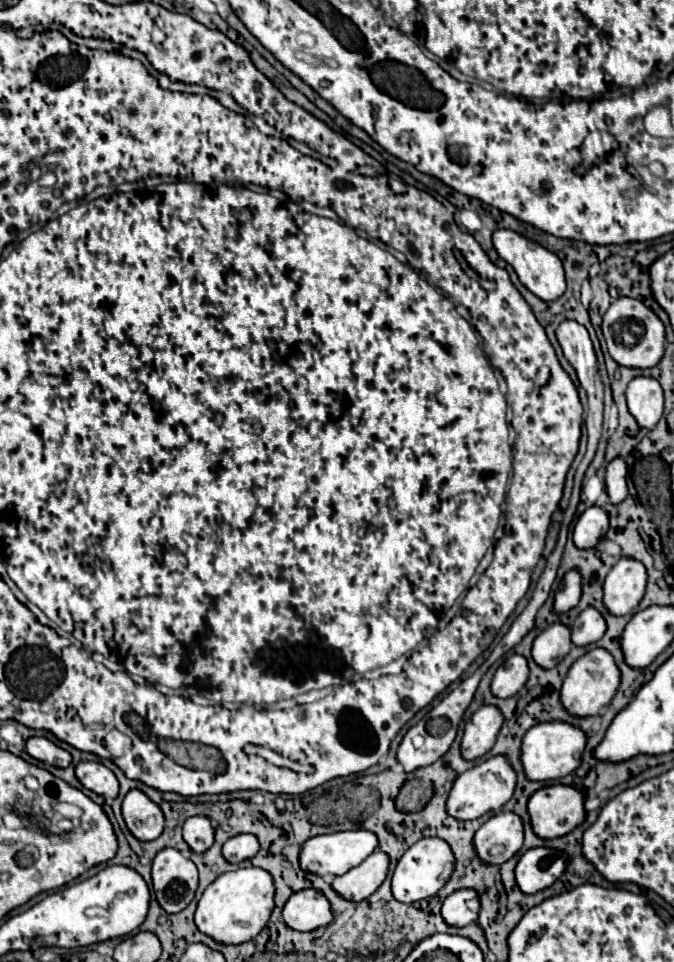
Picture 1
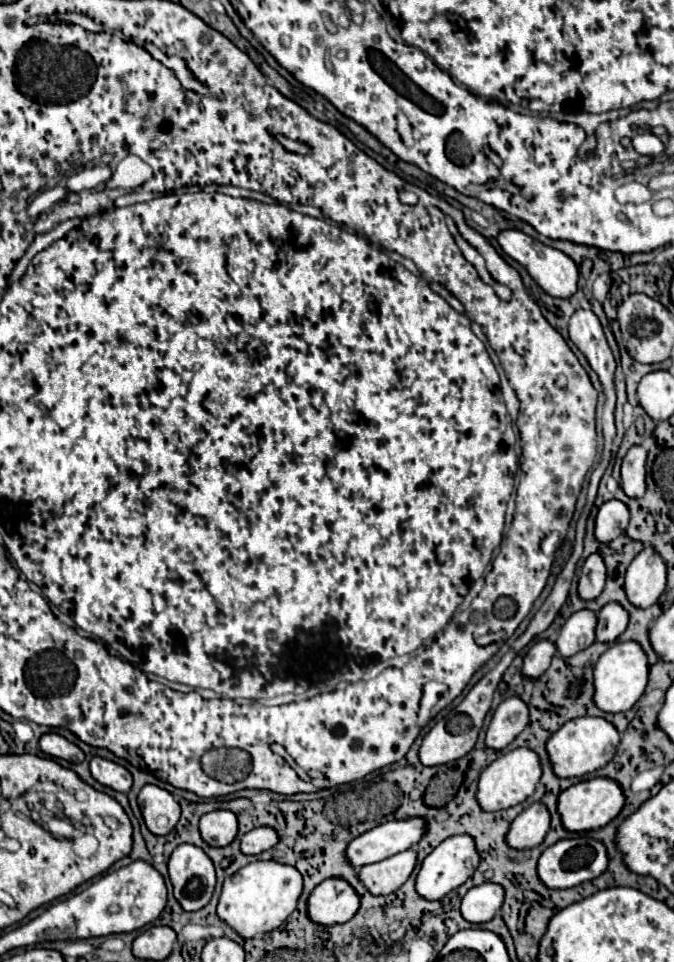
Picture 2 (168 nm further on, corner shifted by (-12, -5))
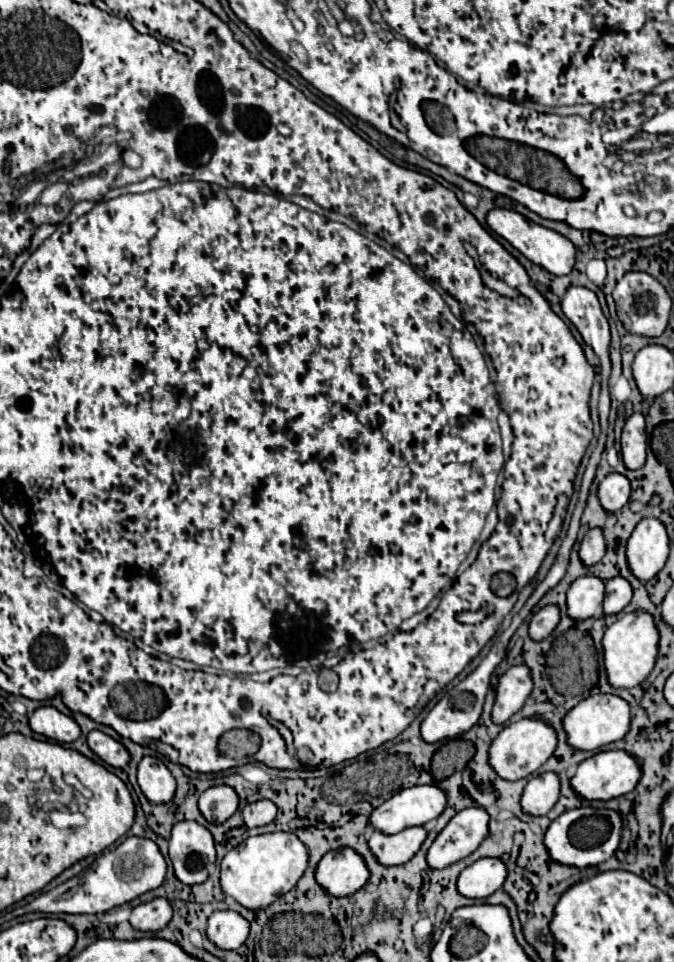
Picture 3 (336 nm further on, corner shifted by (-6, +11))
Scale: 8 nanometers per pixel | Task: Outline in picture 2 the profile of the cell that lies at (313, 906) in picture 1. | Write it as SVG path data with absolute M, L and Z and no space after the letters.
M328 878L320 882L308 900L308 914L316 924L348 922L360 908L360 896L342 878Z

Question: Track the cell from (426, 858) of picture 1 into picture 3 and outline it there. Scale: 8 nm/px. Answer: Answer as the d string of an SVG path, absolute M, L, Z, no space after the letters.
M484 808L460 810L428 848L426 862L434 870L448 868L470 856L488 836L488 814Z

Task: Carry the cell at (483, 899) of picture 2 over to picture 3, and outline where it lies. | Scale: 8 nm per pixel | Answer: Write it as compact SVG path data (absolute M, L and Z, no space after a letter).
M480 858L464 868L458 878L458 892L466 898L488 898L506 880L506 866L498 858Z

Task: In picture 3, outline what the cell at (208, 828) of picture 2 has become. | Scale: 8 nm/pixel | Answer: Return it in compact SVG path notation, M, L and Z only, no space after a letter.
M212 786L202 792L198 808L210 824L222 824L238 810L238 796L230 786Z

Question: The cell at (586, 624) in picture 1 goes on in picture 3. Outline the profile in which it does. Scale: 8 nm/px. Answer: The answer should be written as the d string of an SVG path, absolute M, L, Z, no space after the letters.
M614 578L606 582L606 594L604 594L604 602L602 602L602 610L604 616L612 616L612 614L620 614L628 602L632 598L632 588L624 578Z

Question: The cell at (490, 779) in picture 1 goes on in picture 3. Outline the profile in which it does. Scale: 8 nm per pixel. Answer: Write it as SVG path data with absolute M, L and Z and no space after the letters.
M524 718L524 720L518 720L514 724L508 724L496 736L496 740L490 746L488 764L490 764L490 768L494 768L494 772L502 780L514 782L514 780L522 780L526 776L534 774L552 756L554 748L556 748L556 732L540 720Z

